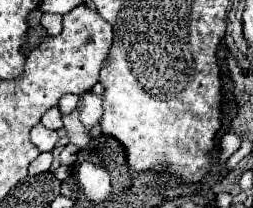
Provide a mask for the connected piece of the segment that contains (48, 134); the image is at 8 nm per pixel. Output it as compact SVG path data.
M35 125L33 129L31 129L31 141L33 141L33 145L41 151L41 153L45 153L45 151L53 151L53 147L55 147L55 143L57 143L57 133L53 131L53 129L47 129L45 125Z

